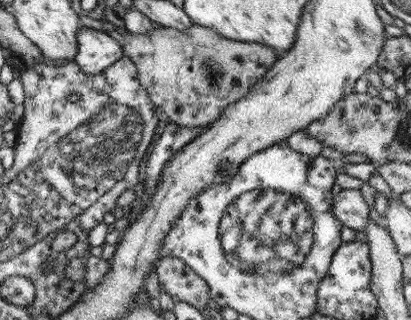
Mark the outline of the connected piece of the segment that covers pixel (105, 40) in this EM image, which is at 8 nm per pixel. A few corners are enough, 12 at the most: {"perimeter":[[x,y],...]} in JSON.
{"perimeter":[[78,29],[73,63],[87,76],[123,56],[108,34]]}

